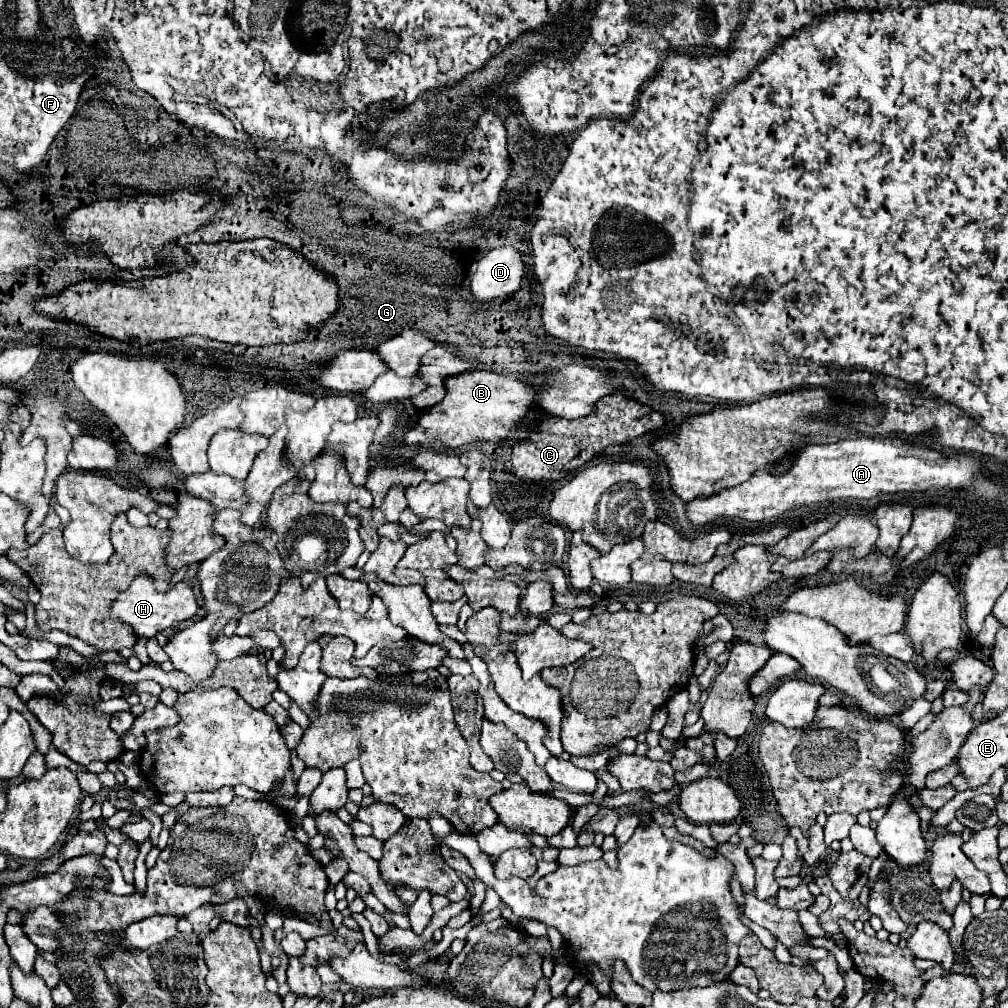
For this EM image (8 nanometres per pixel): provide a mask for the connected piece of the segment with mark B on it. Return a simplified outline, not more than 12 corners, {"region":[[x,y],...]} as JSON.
{"region":[[489,371],[445,381],[447,395],[403,445],[503,441],[535,391]]}

